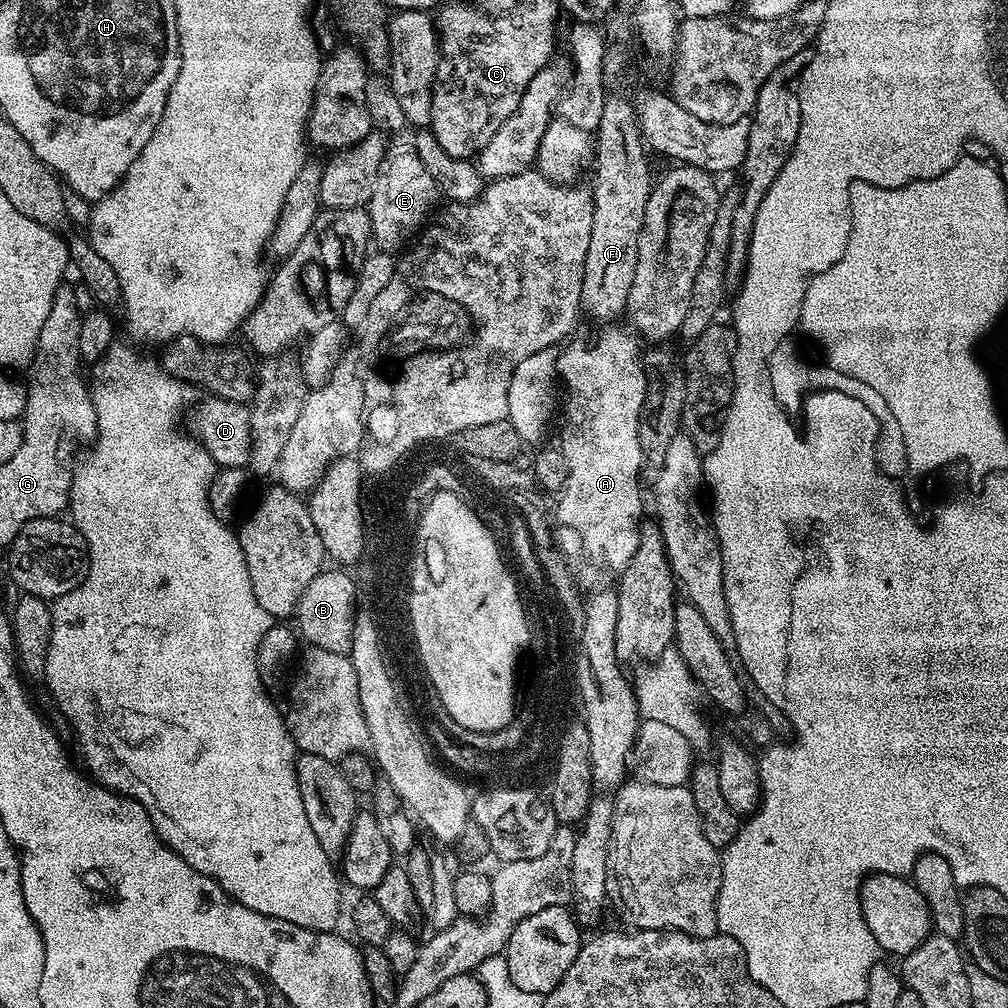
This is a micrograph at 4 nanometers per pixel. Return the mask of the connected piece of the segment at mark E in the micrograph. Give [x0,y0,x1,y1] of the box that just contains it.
[366,143,439,253]

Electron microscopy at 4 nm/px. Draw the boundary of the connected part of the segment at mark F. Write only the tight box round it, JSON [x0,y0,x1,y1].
[582,93,653,324]

